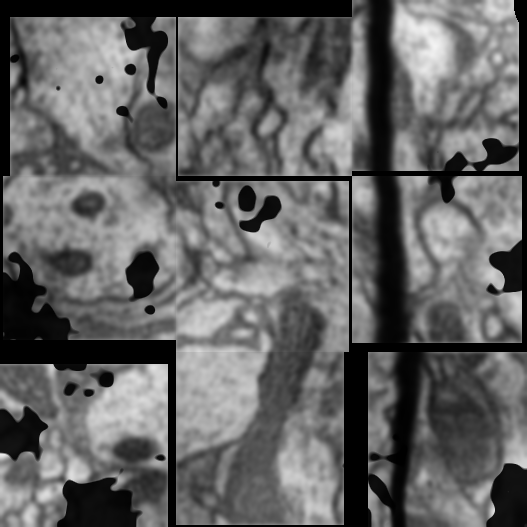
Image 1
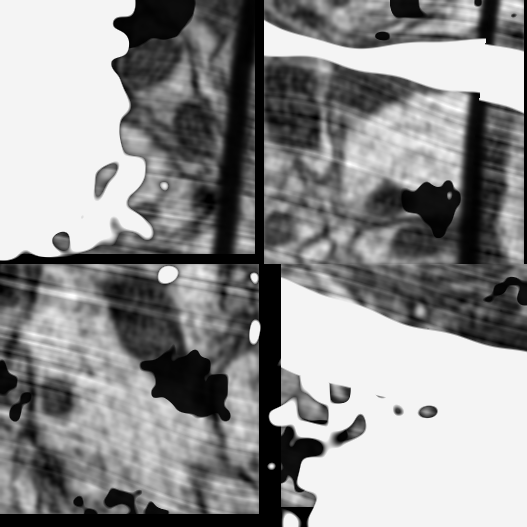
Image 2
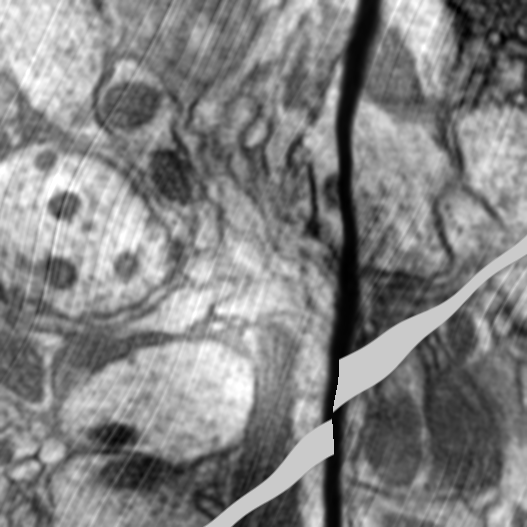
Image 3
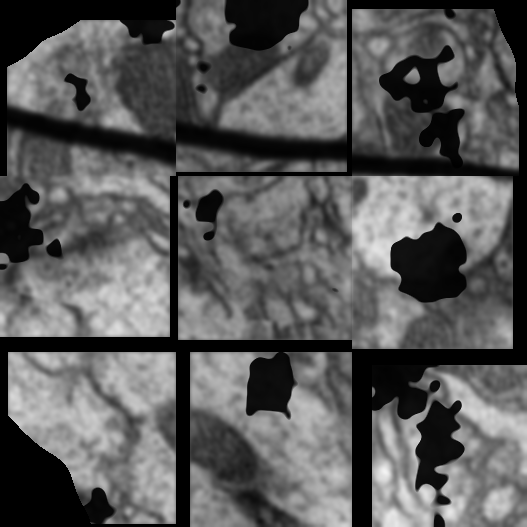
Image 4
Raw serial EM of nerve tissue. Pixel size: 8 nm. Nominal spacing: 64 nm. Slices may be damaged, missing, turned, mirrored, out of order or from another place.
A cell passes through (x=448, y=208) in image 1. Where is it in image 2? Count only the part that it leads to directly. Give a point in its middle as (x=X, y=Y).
(x=231, y=503)

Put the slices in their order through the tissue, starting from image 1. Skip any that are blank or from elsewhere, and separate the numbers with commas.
1, 3, 2, 4

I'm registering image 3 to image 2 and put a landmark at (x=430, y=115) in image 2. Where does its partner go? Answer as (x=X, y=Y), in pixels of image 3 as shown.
(x=155, y=366)

